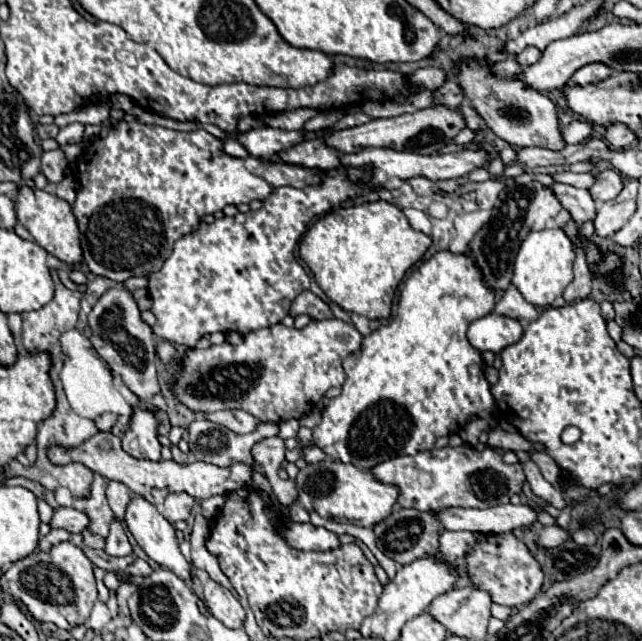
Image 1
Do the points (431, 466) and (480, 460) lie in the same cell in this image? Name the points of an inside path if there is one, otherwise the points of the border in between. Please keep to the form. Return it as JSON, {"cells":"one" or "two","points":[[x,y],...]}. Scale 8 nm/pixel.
{"cells":"one","points":[[441,475]]}

